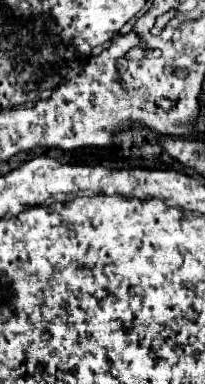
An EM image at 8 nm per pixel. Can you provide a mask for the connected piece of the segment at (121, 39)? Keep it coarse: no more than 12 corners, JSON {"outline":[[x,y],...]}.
{"outline":[[138,34],[114,38],[114,54],[124,56],[136,42]]}

